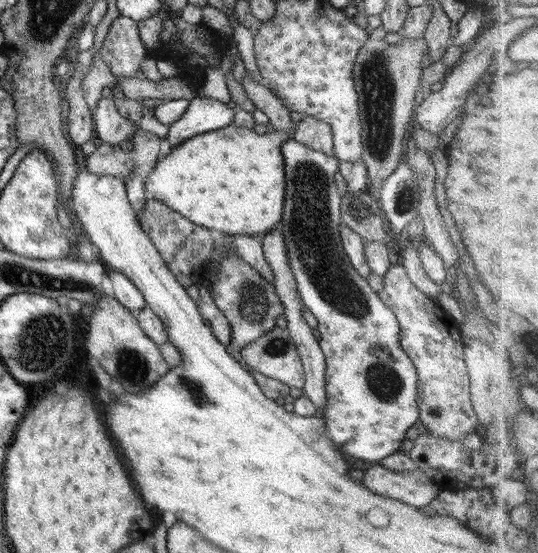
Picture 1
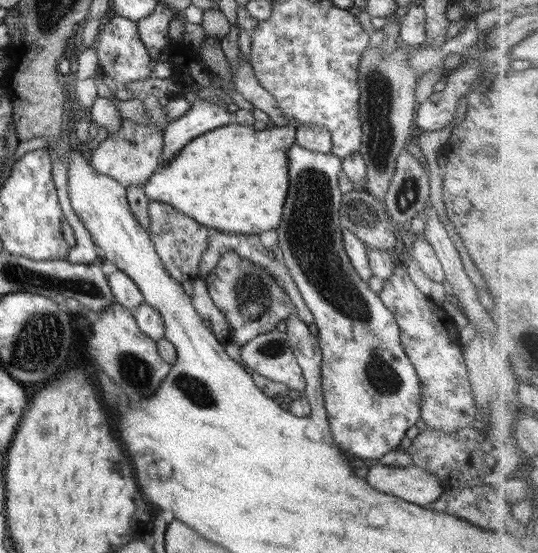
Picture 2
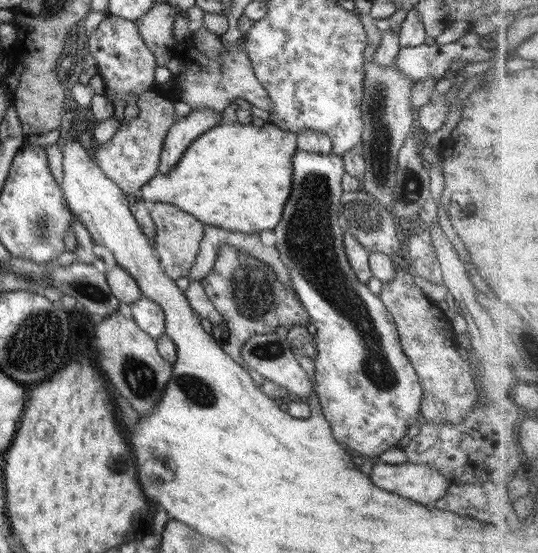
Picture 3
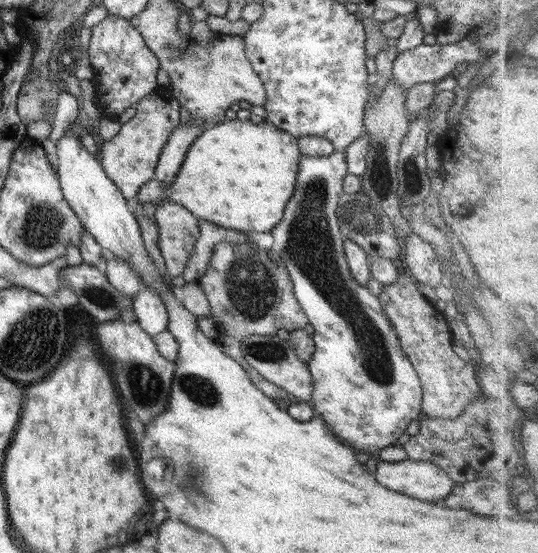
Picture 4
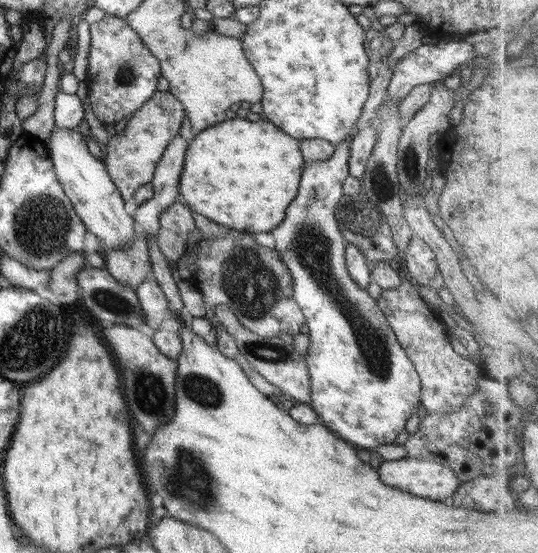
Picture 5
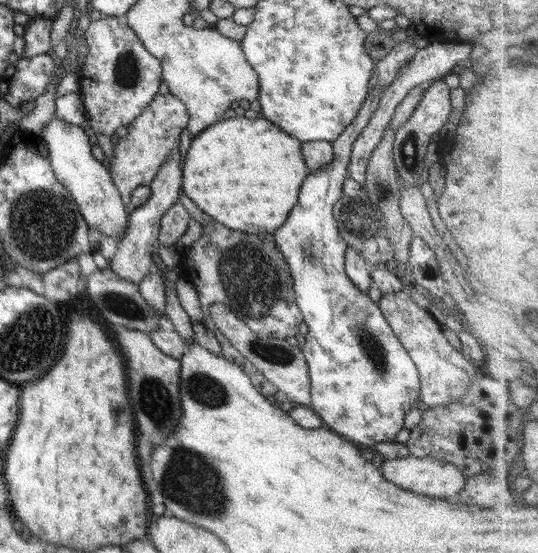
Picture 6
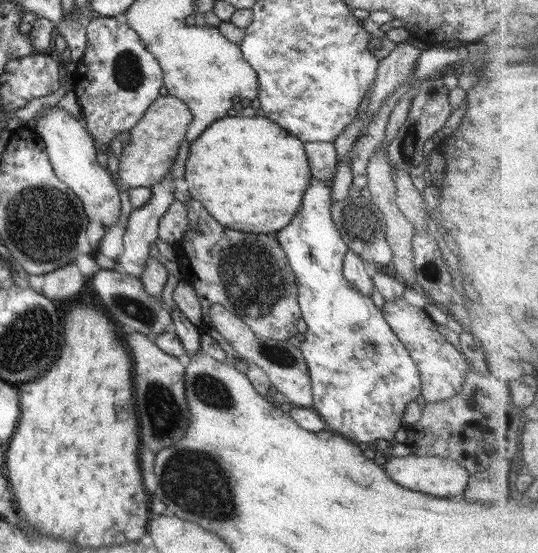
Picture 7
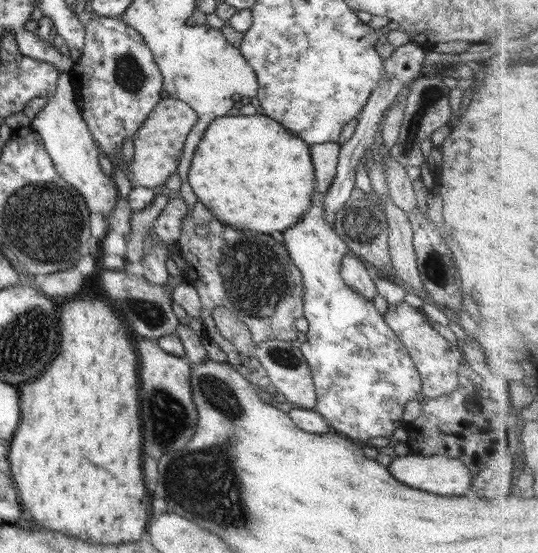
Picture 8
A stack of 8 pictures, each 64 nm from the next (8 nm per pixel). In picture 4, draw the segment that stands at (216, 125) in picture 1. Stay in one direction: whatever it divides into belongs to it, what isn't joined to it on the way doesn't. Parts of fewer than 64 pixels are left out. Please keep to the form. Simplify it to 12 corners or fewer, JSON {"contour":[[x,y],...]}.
{"contour":[[192,120],[168,138],[155,168],[159,191],[172,185],[204,129]]}

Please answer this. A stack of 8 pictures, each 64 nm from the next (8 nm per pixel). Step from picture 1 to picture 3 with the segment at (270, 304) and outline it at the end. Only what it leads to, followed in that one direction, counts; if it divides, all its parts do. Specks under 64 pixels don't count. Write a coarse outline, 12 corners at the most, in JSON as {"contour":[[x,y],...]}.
{"contour":[[228,245],[201,279],[224,352],[272,399],[286,388],[248,368],[246,340],[310,322],[268,264]]}

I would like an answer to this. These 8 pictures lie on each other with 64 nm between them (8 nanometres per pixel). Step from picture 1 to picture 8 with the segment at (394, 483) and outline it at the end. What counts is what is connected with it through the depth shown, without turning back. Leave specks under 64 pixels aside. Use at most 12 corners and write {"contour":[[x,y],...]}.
{"contour":[[396,456],[398,481],[438,496],[467,496],[474,472],[459,458]]}

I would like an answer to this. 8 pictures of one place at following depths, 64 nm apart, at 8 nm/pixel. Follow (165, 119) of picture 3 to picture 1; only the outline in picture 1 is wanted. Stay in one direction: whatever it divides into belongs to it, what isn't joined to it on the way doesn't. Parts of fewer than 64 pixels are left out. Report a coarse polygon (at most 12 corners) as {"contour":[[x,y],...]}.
{"contour":[[160,138],[97,143],[85,167],[98,177],[143,182],[160,156]]}

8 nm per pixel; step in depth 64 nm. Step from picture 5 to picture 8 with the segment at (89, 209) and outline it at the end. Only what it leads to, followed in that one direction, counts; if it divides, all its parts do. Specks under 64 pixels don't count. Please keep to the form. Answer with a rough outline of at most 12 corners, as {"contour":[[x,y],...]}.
{"contour":[[70,73],[30,127],[58,175],[108,218],[118,190]]}

